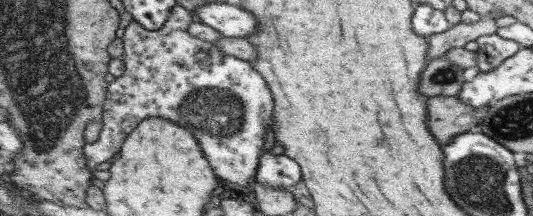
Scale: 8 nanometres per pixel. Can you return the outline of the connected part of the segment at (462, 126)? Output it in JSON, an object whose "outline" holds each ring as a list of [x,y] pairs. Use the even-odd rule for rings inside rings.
{"outline":[[[437,95],[427,98],[425,125],[439,145],[444,146],[460,133],[476,129],[479,118],[474,117],[475,107],[465,105],[456,96]]]}

